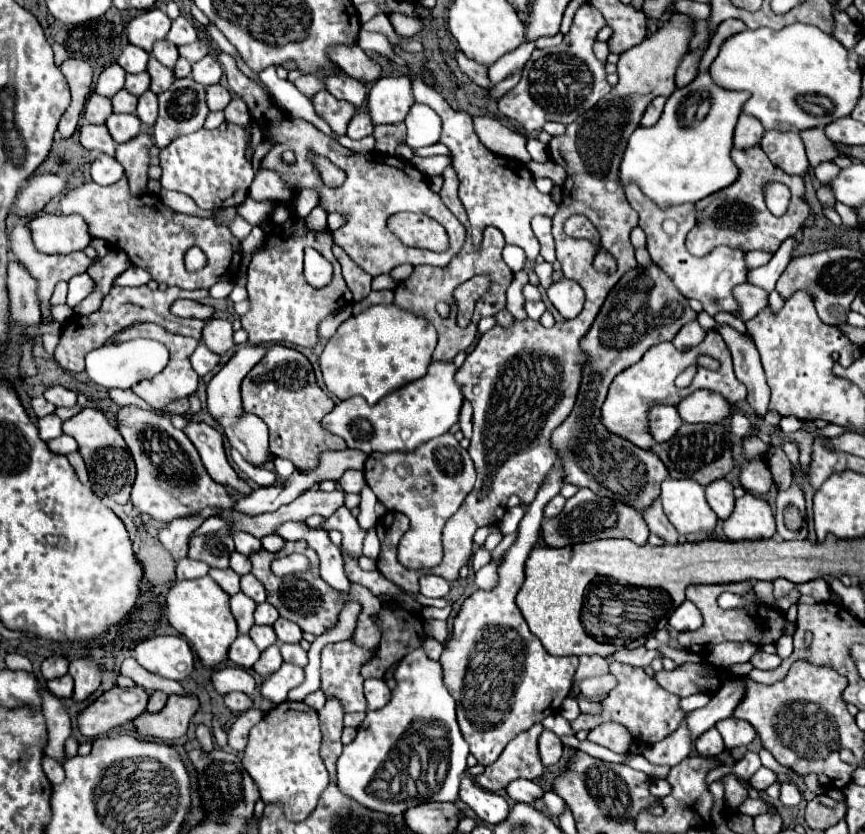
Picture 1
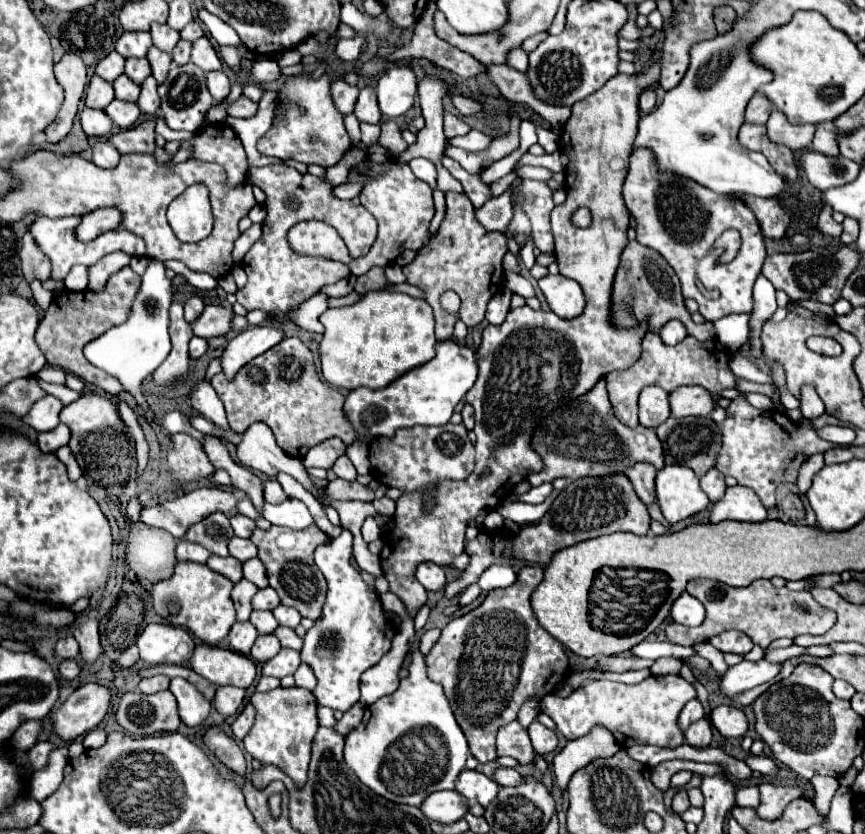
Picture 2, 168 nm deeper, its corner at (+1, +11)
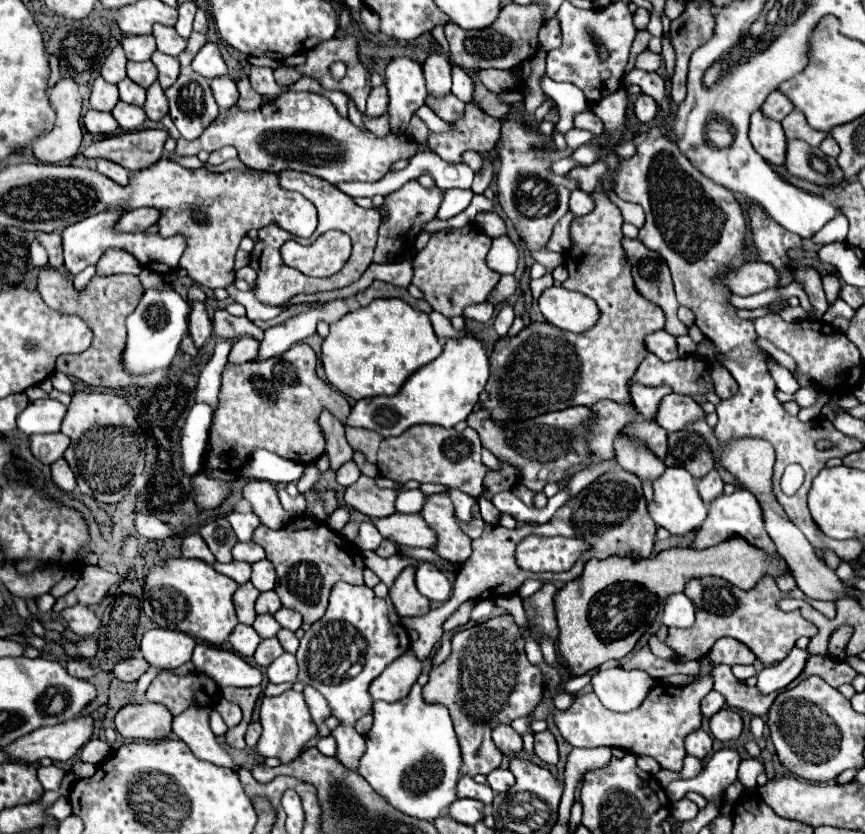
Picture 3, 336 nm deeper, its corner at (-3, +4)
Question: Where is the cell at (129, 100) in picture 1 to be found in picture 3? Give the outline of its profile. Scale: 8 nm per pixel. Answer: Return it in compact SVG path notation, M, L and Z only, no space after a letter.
M124 78L118 84L118 90L120 90L120 100L122 102L144 106L144 102L146 102L146 90L142 86L138 86L136 82L132 82L130 78Z

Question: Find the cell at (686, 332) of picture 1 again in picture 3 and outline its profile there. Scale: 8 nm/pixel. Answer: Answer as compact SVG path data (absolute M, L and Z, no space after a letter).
M658 330L658 332L652 332L644 338L644 346L650 354L658 356L660 360L668 362L668 360L674 360L678 358L678 346L676 346L676 338L664 330Z

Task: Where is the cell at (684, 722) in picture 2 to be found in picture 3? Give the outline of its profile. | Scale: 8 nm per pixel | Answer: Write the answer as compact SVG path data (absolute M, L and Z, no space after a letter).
M712 690L712 692L702 700L702 714L710 718L710 716L712 716L712 714L716 714L718 710L722 710L722 708L724 708L724 704L726 704L724 696L722 696L720 692Z

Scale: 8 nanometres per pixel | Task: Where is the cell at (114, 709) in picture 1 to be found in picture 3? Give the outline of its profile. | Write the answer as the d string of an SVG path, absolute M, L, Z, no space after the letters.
M78 716L74 720L68 720L64 724L56 724L56 726L44 726L38 728L22 738L18 738L14 744L8 744L4 748L4 752L8 754L10 760L16 762L26 762L26 764L34 764L40 762L42 758L50 758L52 762L68 762L70 758L74 758L78 754L78 750L90 740L94 730L94 720L90 716Z

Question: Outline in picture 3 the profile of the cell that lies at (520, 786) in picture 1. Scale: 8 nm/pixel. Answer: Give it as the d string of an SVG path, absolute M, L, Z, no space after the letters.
M496 768L488 774L488 784L494 792L506 792L506 788L510 788L514 784L514 776L510 770Z

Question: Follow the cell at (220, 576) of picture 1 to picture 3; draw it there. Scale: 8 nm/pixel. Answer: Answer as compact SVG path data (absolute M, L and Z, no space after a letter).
M214 562L214 570L224 574L224 576L230 576L236 584L244 584L250 580L250 564L248 562L228 562L228 564L222 564L222 562Z

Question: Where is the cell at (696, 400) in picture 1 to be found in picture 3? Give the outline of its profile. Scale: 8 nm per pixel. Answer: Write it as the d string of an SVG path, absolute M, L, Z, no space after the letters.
M668 394L662 398L662 404L658 408L658 416L654 416L654 422L668 432L676 432L700 418L702 418L702 408L692 396Z

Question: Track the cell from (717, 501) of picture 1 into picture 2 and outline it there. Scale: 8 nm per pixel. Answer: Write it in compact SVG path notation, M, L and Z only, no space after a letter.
M710 469L704 477L700 477L700 487L702 491L708 495L708 499L720 501L726 493L726 483L724 483L724 475L718 473L718 469Z

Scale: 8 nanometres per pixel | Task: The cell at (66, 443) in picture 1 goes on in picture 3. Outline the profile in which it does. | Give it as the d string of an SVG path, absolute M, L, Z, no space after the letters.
M62 432L30 436L30 450L34 458L40 460L42 464L54 464L58 458L62 458L68 446L70 446L70 438L64 436Z

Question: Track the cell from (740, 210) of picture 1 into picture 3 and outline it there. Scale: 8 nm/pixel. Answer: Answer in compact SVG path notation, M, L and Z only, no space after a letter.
M756 110L750 118L750 142L768 164L782 164L786 158L786 136L782 124Z

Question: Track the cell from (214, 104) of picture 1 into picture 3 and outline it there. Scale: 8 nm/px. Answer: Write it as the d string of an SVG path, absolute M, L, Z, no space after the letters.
M220 76L212 80L212 92L220 108L232 108L238 102L238 88L236 82L230 76Z

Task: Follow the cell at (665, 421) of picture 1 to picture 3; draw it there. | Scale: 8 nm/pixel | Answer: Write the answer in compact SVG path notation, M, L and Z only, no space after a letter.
M636 382L630 384L630 396L634 400L634 406L646 420L654 418L660 400L670 392L672 392L672 388L666 388L666 386L650 388L650 386L642 386L642 384L636 384Z

